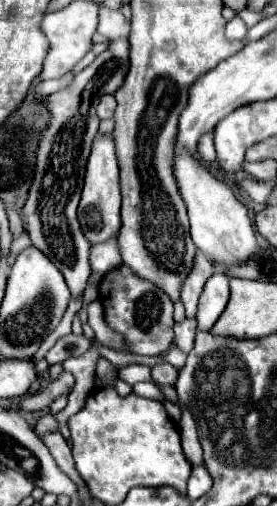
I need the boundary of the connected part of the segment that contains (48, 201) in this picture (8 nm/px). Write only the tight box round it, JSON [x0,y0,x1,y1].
[21,38,129,296]

